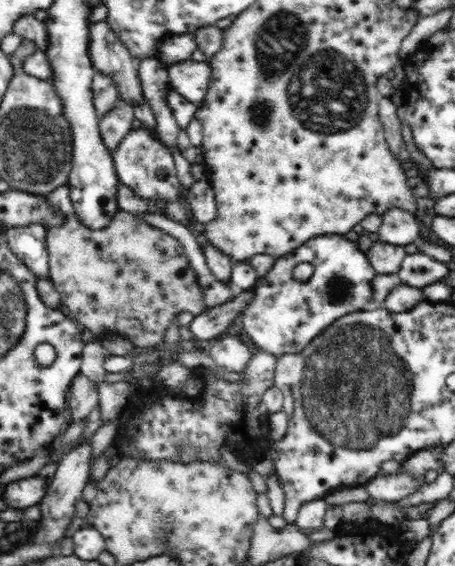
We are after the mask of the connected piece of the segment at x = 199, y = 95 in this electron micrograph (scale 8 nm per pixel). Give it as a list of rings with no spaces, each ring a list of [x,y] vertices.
[[[189,58],[167,68],[170,86],[187,102],[200,103],[209,88],[211,67]]]

